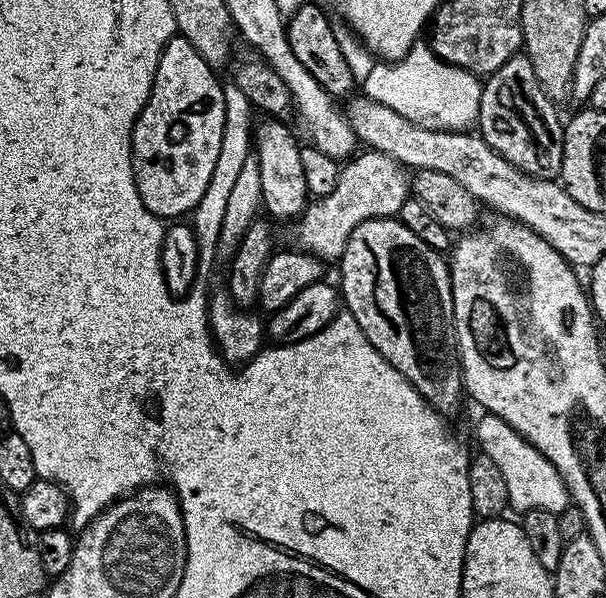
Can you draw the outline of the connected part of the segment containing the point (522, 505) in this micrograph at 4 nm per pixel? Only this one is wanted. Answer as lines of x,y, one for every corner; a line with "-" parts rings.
483,413
476,426
476,438
479,451
490,457
505,477
509,507
518,514
530,510
548,511
560,516
570,506
570,495
564,478
554,468
552,462
546,460
540,450
534,449
516,430
496,414

